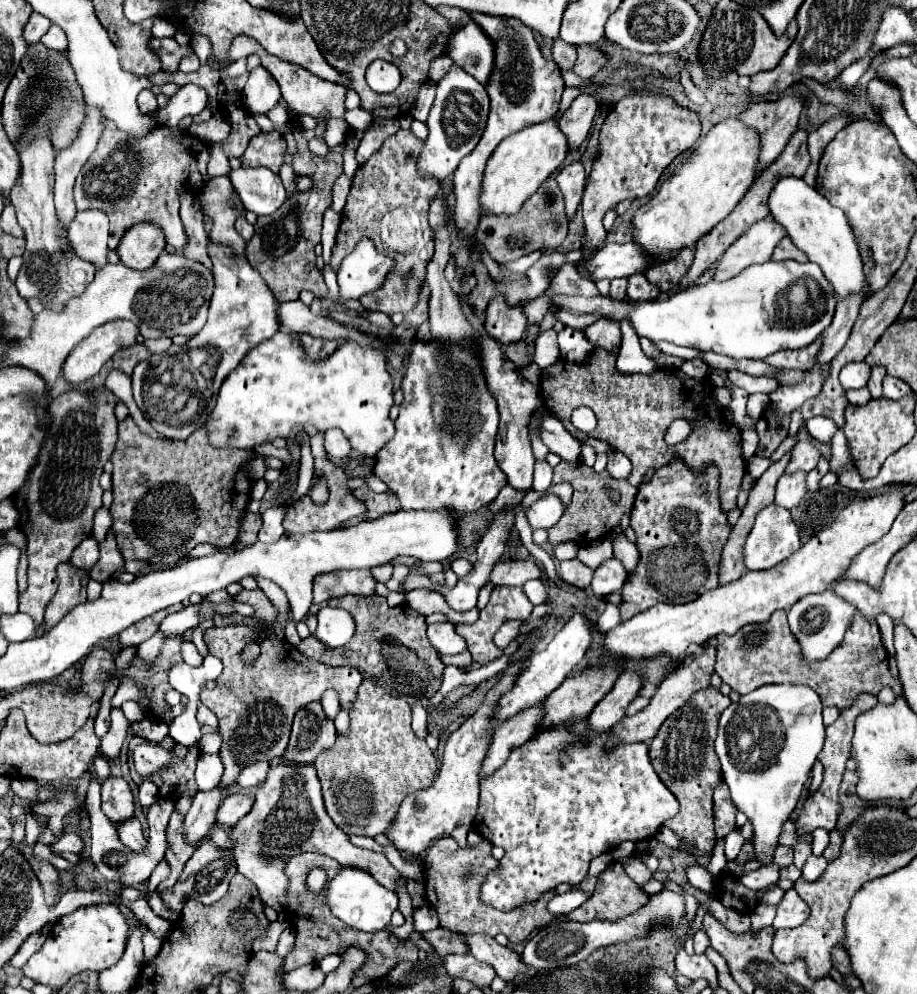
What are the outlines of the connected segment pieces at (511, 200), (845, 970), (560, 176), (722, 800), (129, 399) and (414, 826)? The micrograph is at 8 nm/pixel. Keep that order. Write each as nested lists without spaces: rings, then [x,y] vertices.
[[[558,116],[554,118],[554,120],[548,120],[548,122],[542,122],[542,124],[534,124],[534,126],[528,126],[528,128],[524,128],[524,130],[520,130],[520,132],[516,132],[516,134],[512,134],[512,136],[508,136],[508,138],[504,138],[502,142],[500,142],[500,146],[494,150],[494,154],[490,156],[490,160],[488,160],[488,164],[486,164],[486,168],[484,168],[484,178],[482,178],[482,190],[480,190],[480,212],[482,214],[494,214],[494,216],[498,216],[498,214],[518,214],[518,210],[522,208],[522,204],[526,202],[526,198],[530,198],[538,188],[540,188],[540,184],[562,164],[562,160],[566,158],[566,154],[568,154],[568,142],[564,140],[564,134],[560,132],[560,128],[556,128],[556,120],[558,120]]]
[[[835,946],[832,951],[832,960],[834,968],[837,969],[842,975],[850,975],[852,972],[850,966],[850,959],[845,950],[839,946]]]
[[[572,162],[568,166],[564,166],[558,174],[556,174],[556,182],[564,194],[564,202],[566,202],[566,218],[568,222],[574,218],[576,208],[582,200],[582,190],[584,190],[584,182],[586,182],[586,172],[584,166],[580,162]]]
[[[722,782],[714,788],[714,829],[716,836],[724,838],[736,828],[736,804],[730,798],[728,786]]]
[[[114,368],[114,370],[108,372],[108,378],[106,378],[104,386],[106,386],[110,392],[114,392],[116,398],[122,400],[122,402],[128,406],[129,414],[134,418],[134,421],[143,432],[146,432],[150,437],[158,440],[170,440],[154,430],[150,423],[144,418],[133,398],[132,382],[130,382],[130,376],[128,376],[128,374],[124,374],[124,372],[120,372],[120,370]]]
[[[512,664],[502,674],[502,678],[494,684],[494,688],[488,692],[484,704],[470,718],[466,718],[466,722],[456,732],[450,734],[444,748],[444,758],[442,758],[438,778],[428,788],[412,792],[410,796],[404,798],[392,826],[386,830],[386,838],[392,842],[392,846],[398,852],[420,856],[430,848],[432,840],[440,836],[452,836],[458,840],[460,846],[466,846],[464,836],[472,828],[476,808],[478,808],[478,792],[480,792],[478,768],[490,744],[490,740],[480,740],[480,732],[484,730],[484,716],[492,712],[492,704],[496,704],[496,696],[500,696],[500,692],[506,692],[512,686],[512,680],[516,680],[518,672],[520,672],[520,664]]]

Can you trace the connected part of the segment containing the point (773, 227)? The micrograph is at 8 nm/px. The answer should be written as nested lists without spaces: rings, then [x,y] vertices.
[[[772,218],[752,224],[718,260],[714,280],[728,280],[752,264],[770,260],[772,248],[784,238],[784,230]]]

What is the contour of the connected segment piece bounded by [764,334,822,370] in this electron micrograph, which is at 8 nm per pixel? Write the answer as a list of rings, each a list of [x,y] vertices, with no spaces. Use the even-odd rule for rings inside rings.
[[[822,334],[808,346],[798,348],[798,350],[788,350],[788,352],[776,352],[772,356],[768,356],[764,362],[774,366],[774,368],[782,368],[782,370],[808,370],[816,364],[816,356],[820,352],[822,344]]]

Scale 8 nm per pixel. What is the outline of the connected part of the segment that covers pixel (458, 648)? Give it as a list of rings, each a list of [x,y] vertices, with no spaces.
[[[436,622],[428,626],[428,638],[438,654],[458,654],[466,648],[464,640],[456,636],[454,626],[450,622]]]

